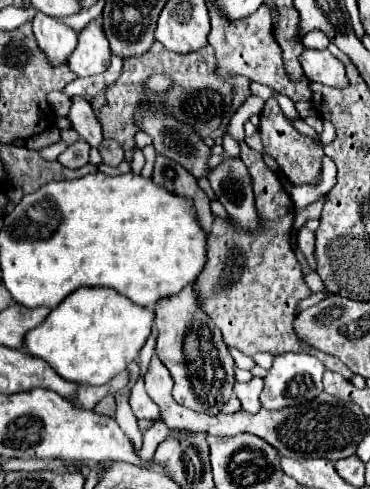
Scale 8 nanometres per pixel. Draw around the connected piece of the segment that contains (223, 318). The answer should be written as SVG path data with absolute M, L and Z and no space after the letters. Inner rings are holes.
M240 142L240 158L252 176L260 226L254 232L248 232L226 218L214 220L212 234L208 238L208 268L204 268L204 274L200 274L198 280L200 304L204 312L220 328L224 342L230 348L238 348L244 354L312 354L320 358L326 370L338 372L344 378L352 378L352 372L336 356L310 348L296 338L292 330L292 322L296 318L296 304L302 298L308 298L312 290L306 286L302 266L290 246L294 206L282 184L278 184L276 174L264 164L262 156L258 156L258 152L254 152L244 142Z

